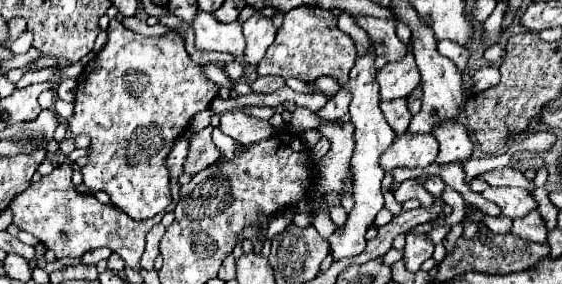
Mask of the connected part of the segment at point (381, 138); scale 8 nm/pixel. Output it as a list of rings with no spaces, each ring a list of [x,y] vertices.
[[[370,44],[370,50],[364,56],[358,56],[356,62],[354,62],[354,68],[350,70],[350,82],[348,82],[348,88],[352,92],[352,102],[350,102],[350,116],[352,118],[350,118],[350,122],[356,128],[356,132],[354,132],[356,148],[354,148],[354,156],[352,156],[354,200],[356,200],[356,206],[348,214],[348,222],[342,226],[342,232],[340,234],[332,234],[328,238],[328,242],[332,246],[334,260],[346,258],[346,256],[356,256],[356,254],[360,254],[364,250],[364,246],[366,246],[364,234],[372,226],[376,214],[384,208],[384,196],[382,196],[382,188],[380,188],[380,182],[384,178],[384,170],[380,166],[380,156],[394,144],[396,134],[388,126],[388,122],[384,120],[382,110],[380,110],[374,60],[376,60],[374,44]]]

